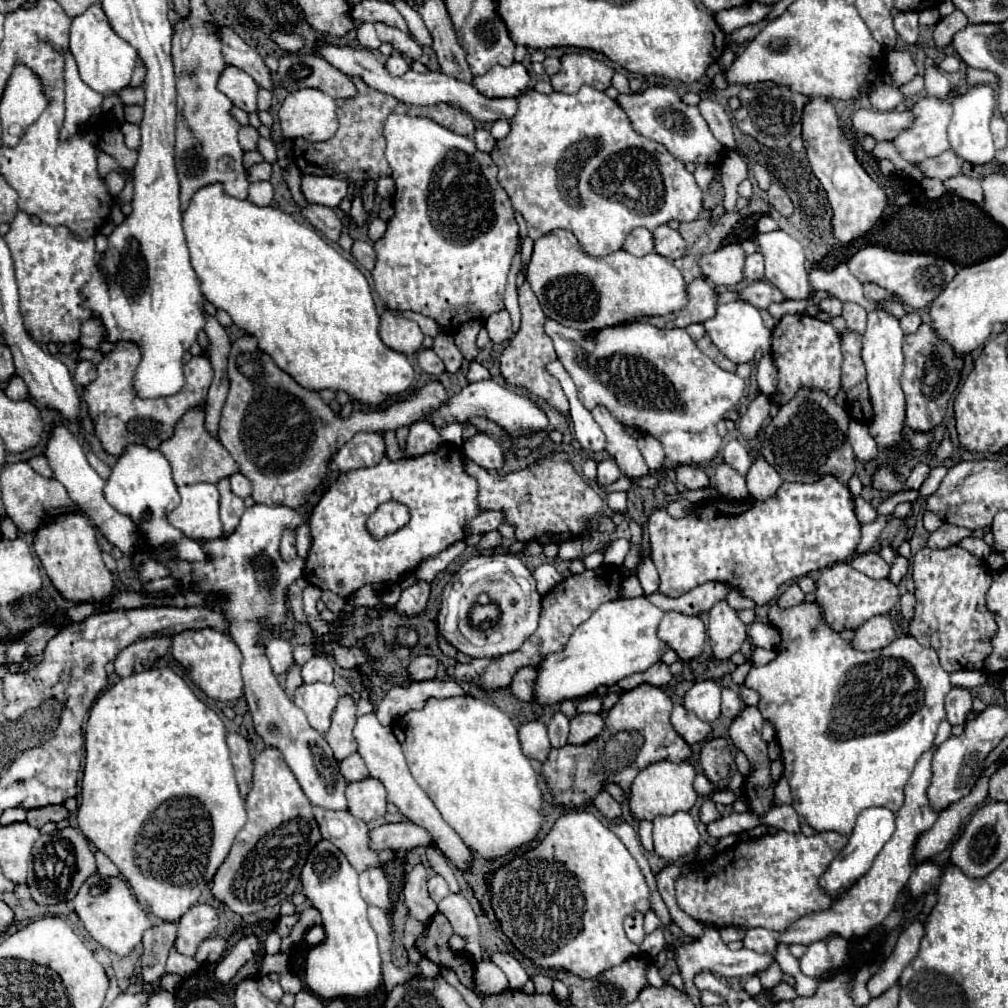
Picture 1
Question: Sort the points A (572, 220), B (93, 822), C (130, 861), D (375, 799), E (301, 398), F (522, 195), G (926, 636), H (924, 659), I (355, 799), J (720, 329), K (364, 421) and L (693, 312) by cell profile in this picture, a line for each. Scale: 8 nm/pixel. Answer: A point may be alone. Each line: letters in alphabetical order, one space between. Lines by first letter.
A F
B C
D I
E K
G
H
J
L

